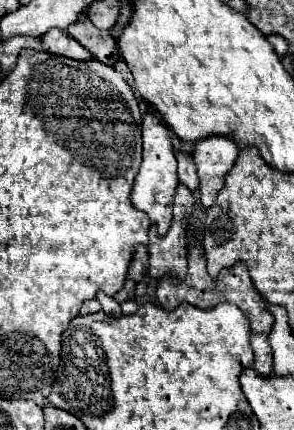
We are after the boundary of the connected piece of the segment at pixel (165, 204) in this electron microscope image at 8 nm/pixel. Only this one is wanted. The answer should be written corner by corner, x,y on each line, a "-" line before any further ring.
146,114
142,122
142,140
144,140
144,158
142,166
136,174
134,188
132,188
132,204
148,214
150,222
158,228
158,236
164,236
172,222
172,200
178,186
176,176
176,158
172,152
172,142
168,136
168,128
162,124
160,118

